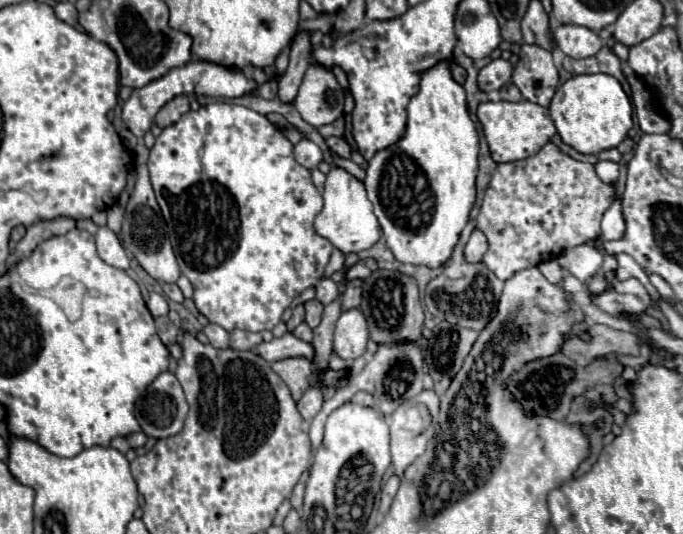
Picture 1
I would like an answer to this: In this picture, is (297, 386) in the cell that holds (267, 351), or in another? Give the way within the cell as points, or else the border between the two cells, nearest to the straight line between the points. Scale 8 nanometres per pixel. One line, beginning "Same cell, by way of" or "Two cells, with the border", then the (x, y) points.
Two cells, with the border (271, 364), (275, 363), (275, 361), (282, 361), (283, 359), (290, 359), (293, 357), (304, 357), (305, 359), (308, 359), (311, 362)

